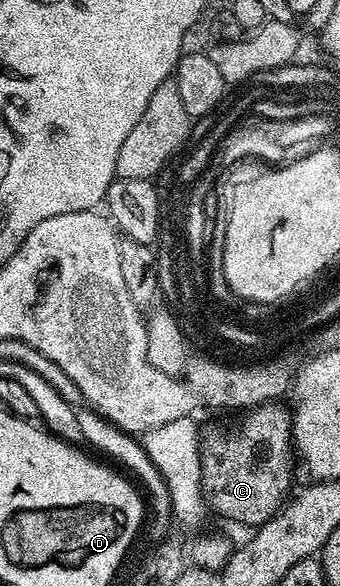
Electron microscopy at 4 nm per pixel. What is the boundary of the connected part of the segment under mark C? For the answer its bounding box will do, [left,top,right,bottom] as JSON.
[200,401,292,529]

